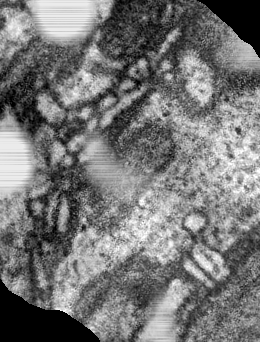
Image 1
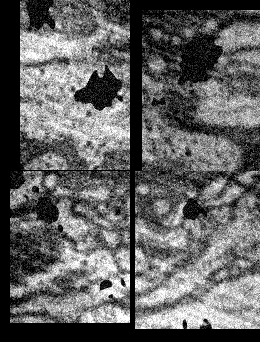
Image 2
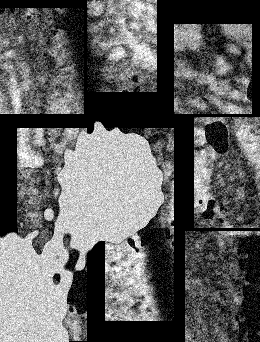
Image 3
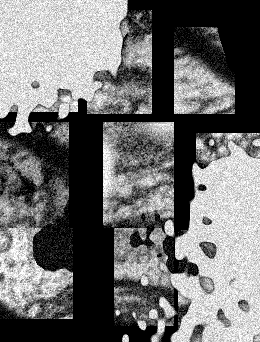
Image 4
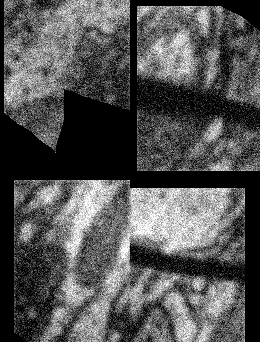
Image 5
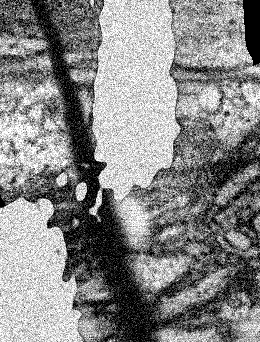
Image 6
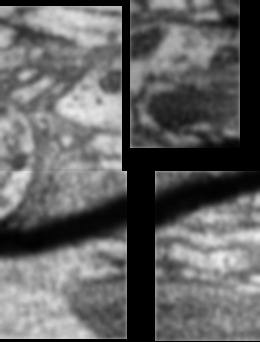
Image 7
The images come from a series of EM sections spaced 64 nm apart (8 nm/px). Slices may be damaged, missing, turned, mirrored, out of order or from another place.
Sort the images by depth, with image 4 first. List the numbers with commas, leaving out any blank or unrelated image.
4, 7, 6, 5, 3, 1, 2

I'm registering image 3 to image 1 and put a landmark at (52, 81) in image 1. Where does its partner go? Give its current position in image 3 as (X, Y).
(224, 160)

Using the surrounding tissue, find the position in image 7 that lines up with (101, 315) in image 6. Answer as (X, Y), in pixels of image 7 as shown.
(201, 7)

